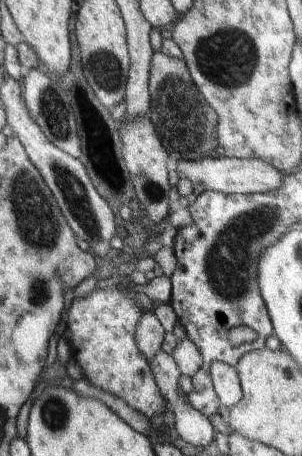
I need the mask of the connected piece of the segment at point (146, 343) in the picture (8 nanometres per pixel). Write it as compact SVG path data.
M150 311L142 312L142 318L136 326L136 346L142 352L142 356L146 358L146 362L150 364L152 358L161 351L162 341L167 332L156 315Z

